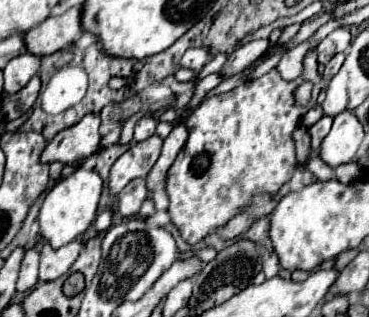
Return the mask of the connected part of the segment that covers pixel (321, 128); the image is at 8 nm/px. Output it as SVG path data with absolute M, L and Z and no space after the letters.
M324 115L320 121L316 121L314 125L308 127L308 133L312 137L312 149L318 149L320 147L322 139L328 135L330 127L332 127L332 117L328 117L328 115Z

